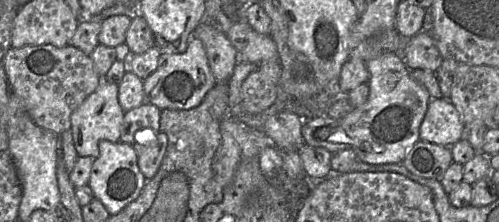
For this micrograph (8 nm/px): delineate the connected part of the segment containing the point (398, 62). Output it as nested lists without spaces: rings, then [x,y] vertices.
[[[383,52],[366,62],[369,72],[369,96],[360,107],[345,117],[334,119],[316,116],[304,120],[302,136],[305,143],[327,149],[330,153],[352,150],[364,163],[402,163],[409,149],[420,140],[420,126],[431,99],[425,87],[412,76],[402,56]]]

